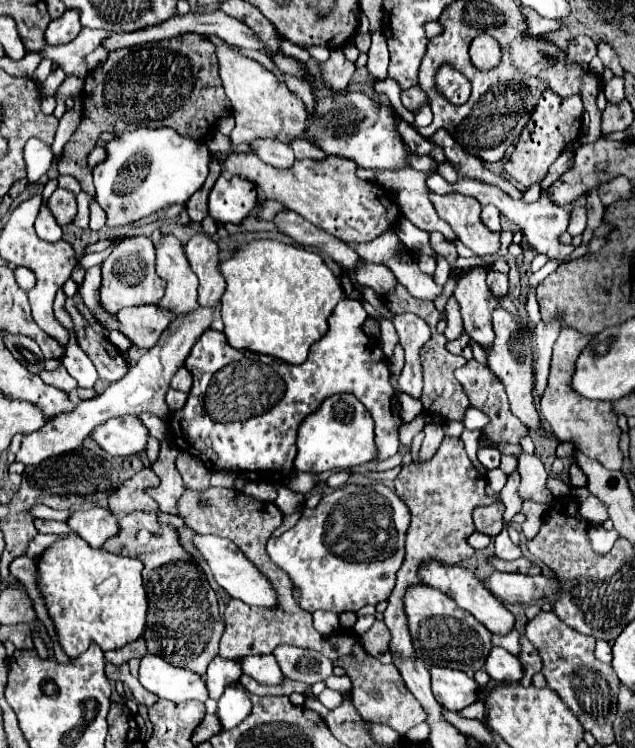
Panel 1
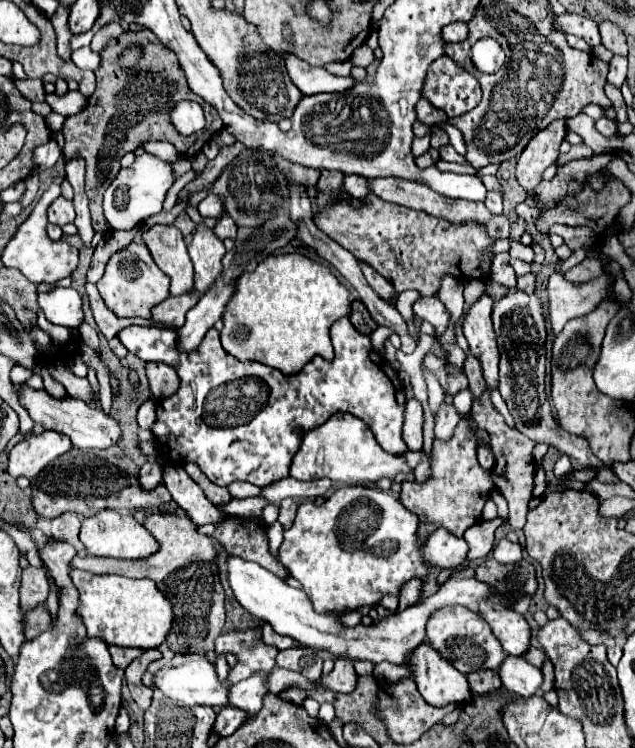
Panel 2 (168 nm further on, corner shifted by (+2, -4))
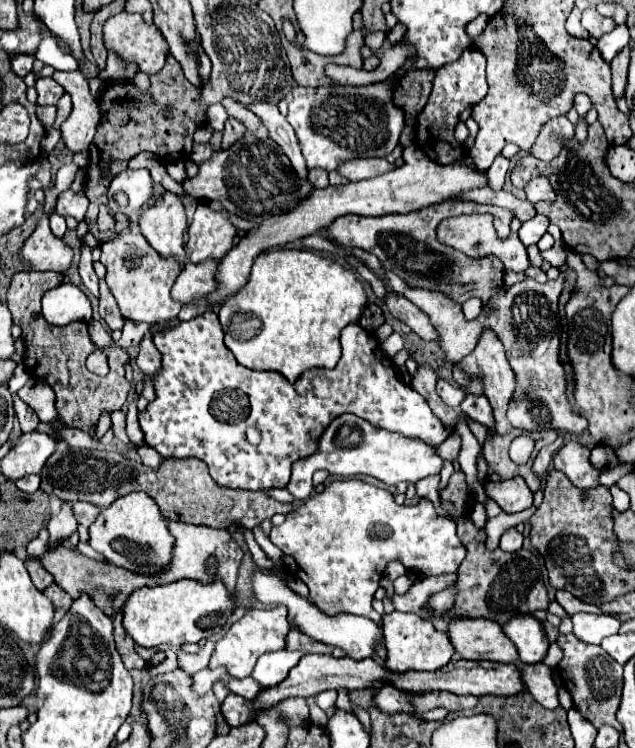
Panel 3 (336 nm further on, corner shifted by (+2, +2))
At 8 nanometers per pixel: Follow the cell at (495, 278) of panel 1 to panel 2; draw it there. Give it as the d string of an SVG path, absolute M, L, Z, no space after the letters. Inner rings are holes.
M500 253L500 257L494 257L490 279L506 289L512 289L512 287L516 287L516 275L514 275L512 267L508 265L508 259L510 259L508 253Z

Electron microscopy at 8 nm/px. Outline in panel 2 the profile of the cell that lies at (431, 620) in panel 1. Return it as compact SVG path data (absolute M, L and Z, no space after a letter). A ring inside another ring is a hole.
M448 605L436 609L426 623L426 641L432 649L436 649L444 659L450 661L460 673L468 675L478 669L496 669L498 663L506 657L502 645L494 637L492 629L482 621L482 617L462 605Z

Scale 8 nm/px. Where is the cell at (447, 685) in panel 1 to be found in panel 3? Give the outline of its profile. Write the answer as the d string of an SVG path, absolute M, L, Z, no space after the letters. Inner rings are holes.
M394 611L390 615L384 615L384 643L388 649L386 667L394 669L396 673L404 673L410 669L416 671L438 671L446 663L450 663L454 655L454 647L444 631L438 631L432 621L418 613L400 613Z

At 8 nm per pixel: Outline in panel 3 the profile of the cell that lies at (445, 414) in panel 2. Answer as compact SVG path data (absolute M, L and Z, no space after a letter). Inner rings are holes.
M438 379L438 385L436 385L436 389L438 389L438 395L442 397L442 401L446 403L446 405L450 405L450 407L458 407L460 403L462 403L462 399L464 399L464 391L460 389L460 387L456 387L456 385L450 385L446 379Z

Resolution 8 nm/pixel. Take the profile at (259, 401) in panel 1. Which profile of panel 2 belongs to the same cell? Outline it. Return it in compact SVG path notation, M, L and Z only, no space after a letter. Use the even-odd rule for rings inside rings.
M348 317L338 319L332 329L332 345L334 345L334 359L326 361L324 357L316 355L310 363L304 365L302 371L284 375L278 369L272 369L262 363L254 361L238 361L232 355L228 355L220 345L220 335L216 329L210 329L206 337L202 339L200 347L192 353L180 353L176 351L176 331L172 329L156 329L156 327L138 327L130 325L124 327L118 335L120 343L134 355L138 355L145 362L155 361L168 363L176 369L180 377L180 389L168 397L158 401L156 405L156 423L152 427L152 433L160 447L166 451L168 459L174 463L196 463L210 481L216 485L228 485L232 481L248 481L254 485L270 485L274 481L280 481L288 477L290 463L294 453L298 451L302 443L302 435L310 429L322 425L332 413L336 411L348 411L356 417L364 419L380 447L390 455L402 455L406 453L406 445L400 437L402 429L402 413L404 413L404 387L392 371L390 363L384 361L384 357L372 349L370 337L356 331L356 327L350 323Z

